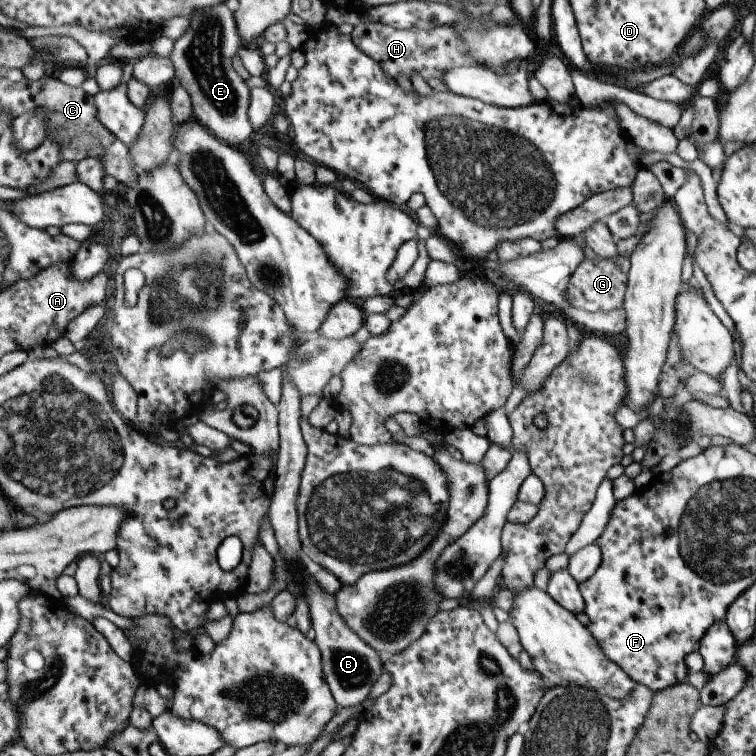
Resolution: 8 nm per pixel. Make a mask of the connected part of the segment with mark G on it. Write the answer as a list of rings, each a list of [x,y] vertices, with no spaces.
[[[597,258],[583,260],[571,278],[567,296],[572,307],[581,308],[588,312],[609,312],[622,307],[626,292],[626,274],[623,274],[613,258]]]

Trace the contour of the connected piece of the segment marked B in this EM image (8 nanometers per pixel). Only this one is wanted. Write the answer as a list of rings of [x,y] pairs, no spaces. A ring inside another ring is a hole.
[[[283,552],[275,556],[275,580],[276,584],[263,592],[263,594],[250,594],[245,592],[238,596],[238,610],[241,613],[259,612],[259,608],[265,608],[273,603],[283,591],[287,591],[291,582],[301,582],[307,606],[311,610],[312,618],[312,637],[317,642],[321,653],[323,654],[323,669],[326,673],[326,682],[330,685],[330,690],[334,694],[335,701],[340,708],[355,708],[361,706],[365,700],[368,700],[373,686],[377,680],[383,676],[383,667],[385,663],[381,662],[379,654],[373,649],[353,628],[345,622],[345,618],[339,614],[337,608],[337,593],[329,594],[321,588],[321,584],[311,576],[307,570],[306,561],[299,562],[295,560],[295,566],[287,566]]]

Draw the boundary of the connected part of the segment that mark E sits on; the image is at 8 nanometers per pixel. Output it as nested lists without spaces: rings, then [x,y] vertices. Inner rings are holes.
[[[217,4],[213,8],[193,12],[189,20],[190,27],[176,40],[173,54],[169,56],[177,72],[176,81],[190,96],[192,110],[199,123],[219,140],[237,146],[248,140],[254,130],[249,120],[251,88],[233,66],[233,58],[243,47],[235,12],[227,4]]]

